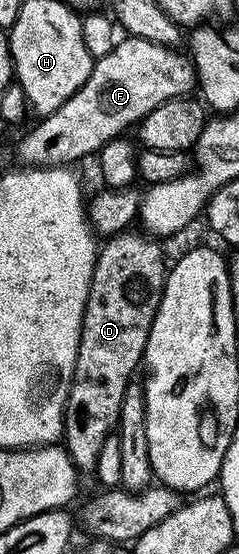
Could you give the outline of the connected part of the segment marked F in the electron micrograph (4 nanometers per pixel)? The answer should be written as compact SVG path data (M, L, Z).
M133 37L123 38L108 53L108 57L100 57L94 61L94 68L84 81L82 88L56 113L47 115L37 120L38 124L23 137L18 143L18 155L23 159L26 167L65 167L74 165L77 159L85 155L93 156L102 150L102 146L108 141L119 138L126 130L141 123L142 119L156 109L156 105L164 105L169 99L180 99L191 94L190 90L196 87L196 72L194 64L185 54L177 55L179 52L173 47L156 45L147 39L136 39Z

